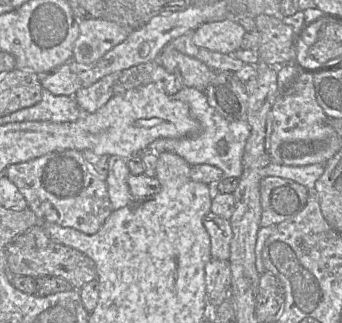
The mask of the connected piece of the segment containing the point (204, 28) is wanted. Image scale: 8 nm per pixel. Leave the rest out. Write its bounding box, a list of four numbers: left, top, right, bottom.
[192,19,245,54]

